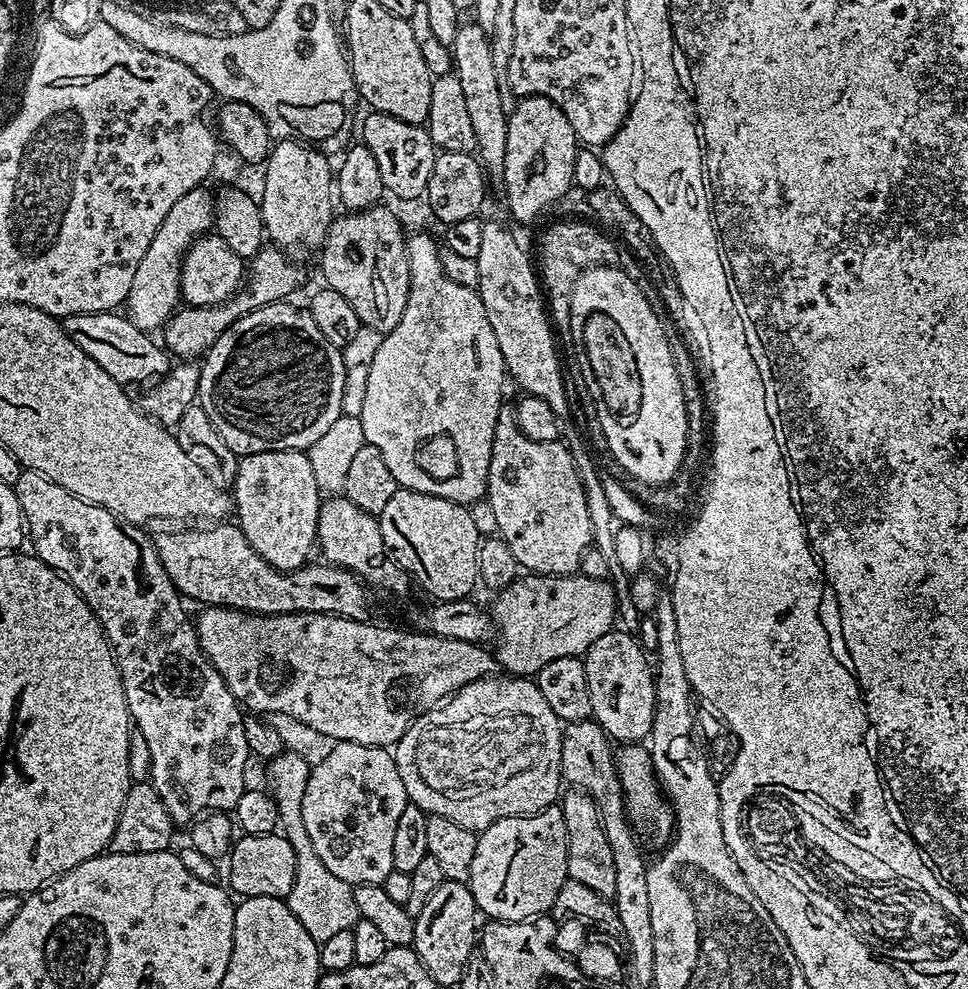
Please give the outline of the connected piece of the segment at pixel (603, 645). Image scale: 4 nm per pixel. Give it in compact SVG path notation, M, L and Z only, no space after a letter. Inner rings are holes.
M611 630L602 634L582 656L586 670L586 682L590 686L592 703L591 719L595 720L609 737L616 742L644 742L649 739L654 722L654 690L656 681L650 667L650 656L640 649L631 631Z

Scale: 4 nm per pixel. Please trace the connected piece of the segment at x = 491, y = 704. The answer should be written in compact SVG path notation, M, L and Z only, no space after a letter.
M493 674L470 682L447 702L422 713L402 734L394 746L394 755L411 803L429 816L450 818L457 826L479 834L502 818L532 816L557 803L562 792L563 741L562 721L531 679Z

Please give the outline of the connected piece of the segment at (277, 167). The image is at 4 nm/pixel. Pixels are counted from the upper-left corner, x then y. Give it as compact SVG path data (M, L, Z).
M296 138L290 140L277 140L273 143L267 161L262 168L262 171L264 171L264 189L258 192L258 199L260 201L260 213L262 214L262 222L264 223L264 231L267 239L271 241L273 245L279 246L284 250L291 250L293 253L312 251L312 253L315 253L317 250L323 248L324 239L328 233L328 227L332 225L334 219L334 211L332 212L332 200L334 204L334 164L331 164L331 162L316 148L319 147L313 146L308 142L301 142Z

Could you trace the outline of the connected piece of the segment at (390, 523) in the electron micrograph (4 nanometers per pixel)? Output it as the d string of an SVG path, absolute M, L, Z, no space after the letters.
M397 487L394 498L386 502L386 506L378 514L382 538L387 555L395 560L399 568L403 568L413 581L416 580L429 592L436 602L445 600L469 599L478 585L476 571L476 553L480 551L482 539L474 528L469 509L462 504L455 504L446 498L438 498L434 494L422 494L409 488Z

